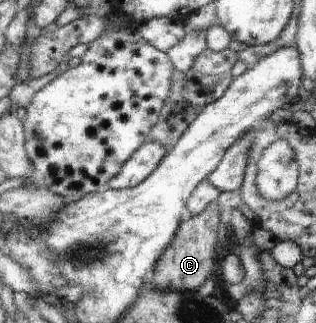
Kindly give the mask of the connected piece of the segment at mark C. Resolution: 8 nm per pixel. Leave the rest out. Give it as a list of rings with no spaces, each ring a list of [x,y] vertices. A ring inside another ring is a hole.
[[[219,202],[209,204],[197,216],[187,216],[180,224],[176,237],[171,245],[165,249],[154,268],[152,286],[162,291],[195,292],[207,282],[207,278],[214,272],[215,246],[217,246],[217,229],[221,224],[221,210]]]

